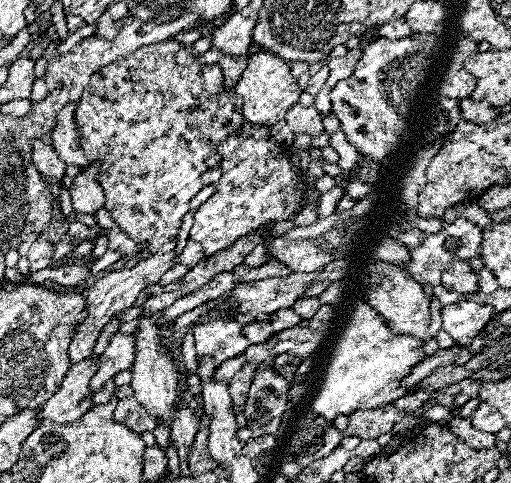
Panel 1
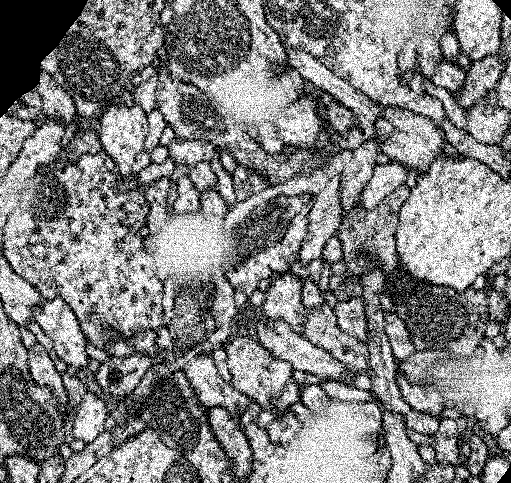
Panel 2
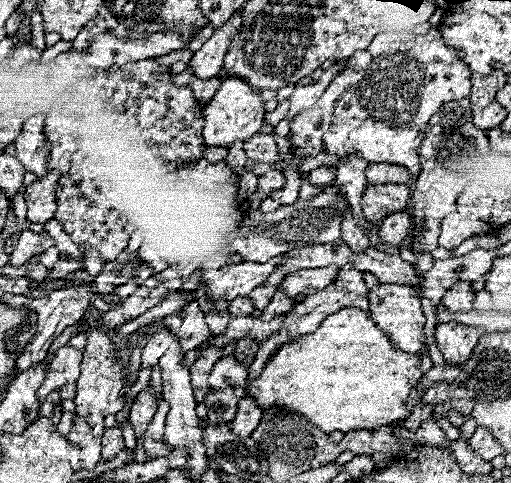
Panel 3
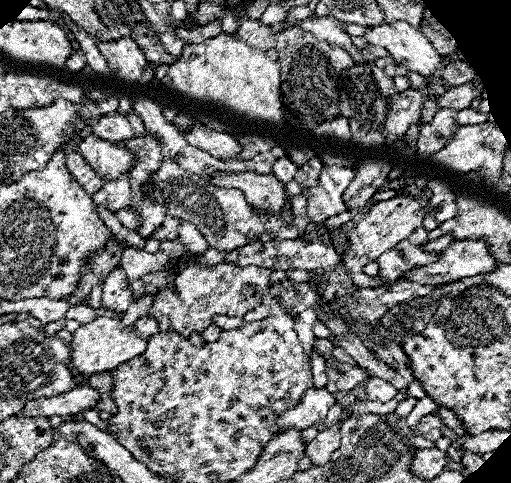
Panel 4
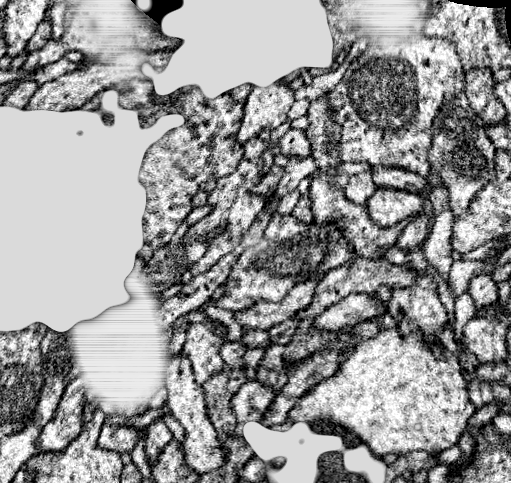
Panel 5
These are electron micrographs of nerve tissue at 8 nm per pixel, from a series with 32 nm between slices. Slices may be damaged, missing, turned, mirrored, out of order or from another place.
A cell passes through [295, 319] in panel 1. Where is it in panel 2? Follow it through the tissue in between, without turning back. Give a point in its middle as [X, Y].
[311, 271]

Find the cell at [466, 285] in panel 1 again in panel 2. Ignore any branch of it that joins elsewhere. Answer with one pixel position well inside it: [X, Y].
[453, 77]

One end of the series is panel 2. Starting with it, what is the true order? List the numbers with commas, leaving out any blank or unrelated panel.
2, 5, 4, 3, 1

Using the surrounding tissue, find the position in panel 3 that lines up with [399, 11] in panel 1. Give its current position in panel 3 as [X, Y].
[363, 43]

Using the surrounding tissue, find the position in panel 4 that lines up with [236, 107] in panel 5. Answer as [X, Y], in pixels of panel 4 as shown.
[115, 374]

